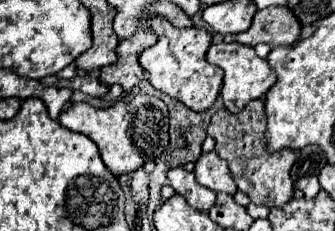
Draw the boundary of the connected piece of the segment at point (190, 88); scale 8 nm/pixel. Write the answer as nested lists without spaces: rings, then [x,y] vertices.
[[[164,16],[152,18],[152,30],[158,34],[158,42],[152,48],[148,48],[144,54],[140,52],[140,64],[148,72],[150,84],[156,90],[162,90],[162,92],[170,94],[172,98],[182,100],[188,108],[192,108],[196,112],[202,112],[202,110],[210,108],[214,104],[214,100],[218,98],[218,92],[220,92],[220,86],[222,86],[222,70],[218,66],[212,66],[206,60],[206,50],[208,50],[210,42],[212,42],[212,34],[208,30],[204,30],[204,28],[194,28],[194,26],[192,28],[176,28]]]

